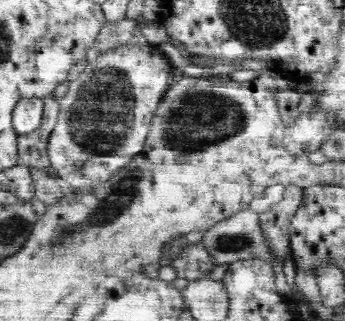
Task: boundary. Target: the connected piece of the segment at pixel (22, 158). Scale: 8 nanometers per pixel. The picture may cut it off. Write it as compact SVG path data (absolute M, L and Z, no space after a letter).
M51 96L43 98L42 124L28 134L17 135L17 162L32 169L49 170L49 136L57 122L58 102Z

